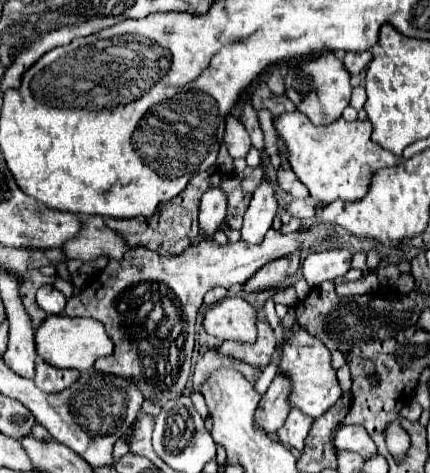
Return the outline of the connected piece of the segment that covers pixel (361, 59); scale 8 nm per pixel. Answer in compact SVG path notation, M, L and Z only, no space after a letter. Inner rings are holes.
M367 50L367 52L345 52L343 54L343 62L345 62L345 68L349 70L351 76L357 76L369 62L371 62L373 54Z

